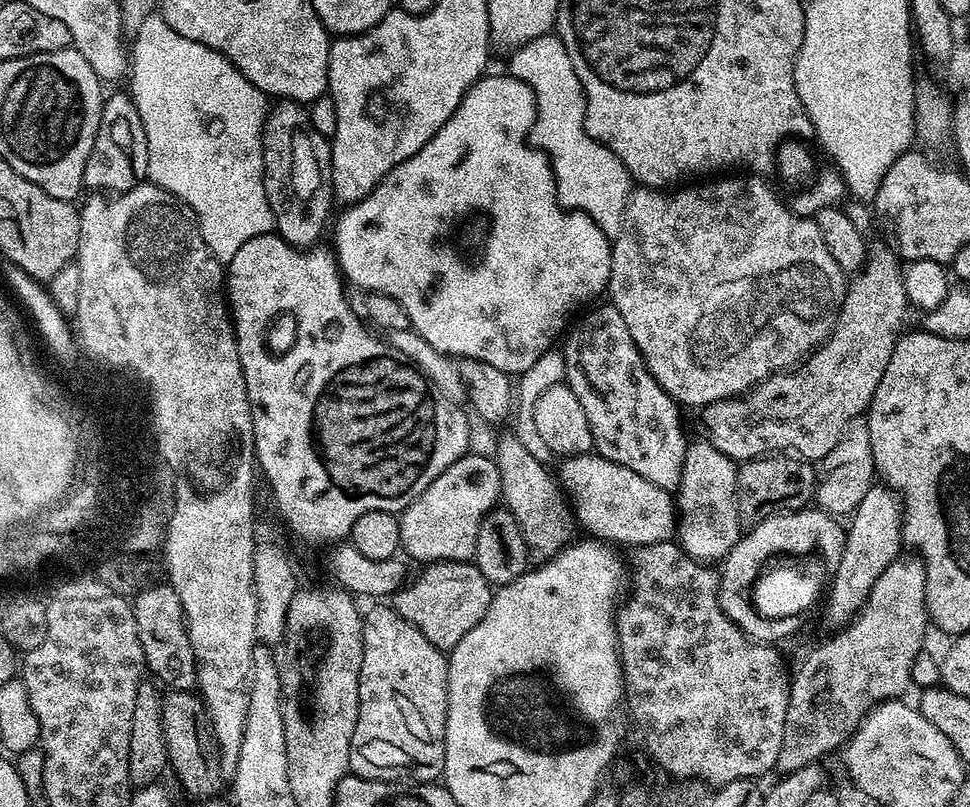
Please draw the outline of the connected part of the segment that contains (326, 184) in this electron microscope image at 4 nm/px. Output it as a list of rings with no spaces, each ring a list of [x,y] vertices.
[[[280,100],[271,105],[264,123],[262,150],[266,202],[270,202],[270,210],[276,219],[275,235],[301,250],[319,245],[324,227],[325,232],[329,227],[334,205],[332,145],[329,137],[314,130],[305,105],[295,100]]]

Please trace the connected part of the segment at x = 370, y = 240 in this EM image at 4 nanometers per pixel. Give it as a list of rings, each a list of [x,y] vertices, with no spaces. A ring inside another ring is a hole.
[[[503,75],[481,76],[480,81],[474,86],[475,90],[469,90],[464,95],[458,110],[454,110],[454,114],[445,122],[442,130],[438,130],[438,134],[434,134],[434,138],[430,138],[430,142],[426,142],[426,146],[422,146],[418,154],[394,166],[394,170],[390,170],[390,174],[386,174],[382,182],[378,182],[378,186],[374,186],[374,190],[366,194],[366,198],[362,198],[356,204],[347,205],[343,209],[344,213],[340,217],[335,217],[334,227],[331,229],[331,243],[334,245],[336,263],[340,266],[340,275],[345,281],[351,287],[353,284],[354,287],[361,288],[361,293],[377,292],[394,298],[394,302],[398,302],[398,306],[406,310],[406,318],[411,329],[426,342],[430,342],[434,349],[447,353],[452,358],[486,362],[503,372],[522,374],[530,370],[530,366],[534,366],[534,362],[538,362],[538,358],[542,358],[542,354],[549,352],[555,345],[552,343],[555,342],[556,335],[558,340],[561,333],[569,327],[573,319],[572,312],[579,313],[585,306],[591,305],[607,293],[612,265],[612,240],[600,229],[598,222],[594,222],[594,218],[590,218],[585,212],[561,208],[560,200],[556,196],[556,179],[548,155],[539,148],[532,147],[529,140],[536,121],[534,90],[514,75]]]

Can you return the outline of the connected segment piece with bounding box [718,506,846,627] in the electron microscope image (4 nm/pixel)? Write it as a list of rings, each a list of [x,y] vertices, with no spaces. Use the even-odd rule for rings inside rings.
[[[815,506],[764,517],[741,535],[719,567],[719,605],[723,612],[738,627],[742,624],[754,626],[757,611],[751,602],[752,587],[762,569],[777,558],[803,558],[808,555],[817,555],[834,566],[840,561],[845,546],[845,531],[845,527],[835,517]]]

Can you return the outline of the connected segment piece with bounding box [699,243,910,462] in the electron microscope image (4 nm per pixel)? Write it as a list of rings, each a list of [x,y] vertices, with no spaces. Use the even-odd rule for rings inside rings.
[[[873,243],[864,267],[847,281],[840,313],[827,340],[799,366],[767,376],[751,392],[703,405],[699,409],[700,420],[704,423],[703,435],[718,446],[722,454],[737,462],[769,454],[795,454],[809,462],[824,460],[826,454],[838,446],[838,438],[842,438],[850,422],[861,419],[867,413],[874,390],[878,390],[878,382],[882,382],[882,374],[886,374],[890,354],[894,354],[894,346],[905,331],[904,319],[908,310],[910,303],[904,285],[904,268],[896,248]]]

